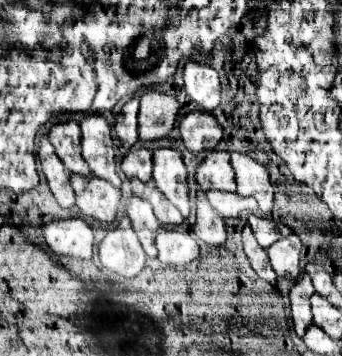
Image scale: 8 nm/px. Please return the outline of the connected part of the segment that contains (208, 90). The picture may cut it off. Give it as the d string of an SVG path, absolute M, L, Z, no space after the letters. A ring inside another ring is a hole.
M188 62L184 66L184 86L188 96L202 110L210 112L220 106L220 76L208 64Z

